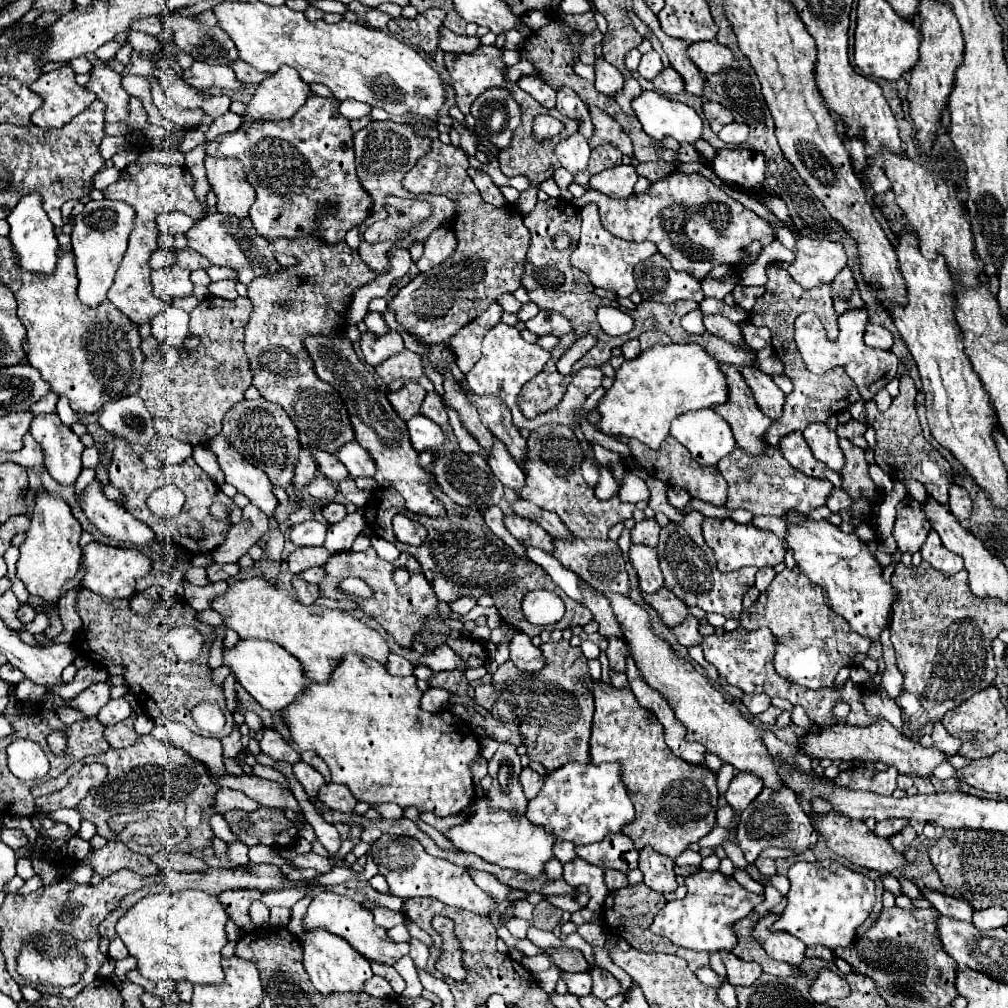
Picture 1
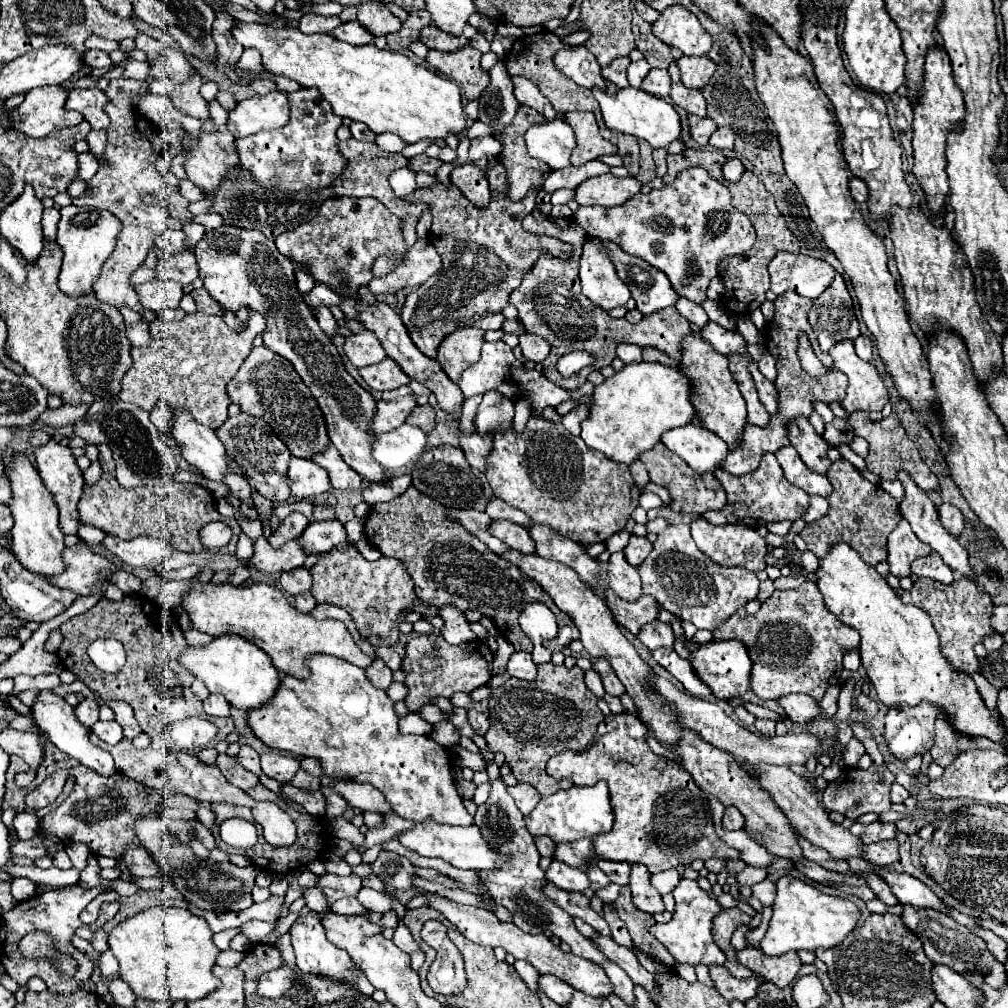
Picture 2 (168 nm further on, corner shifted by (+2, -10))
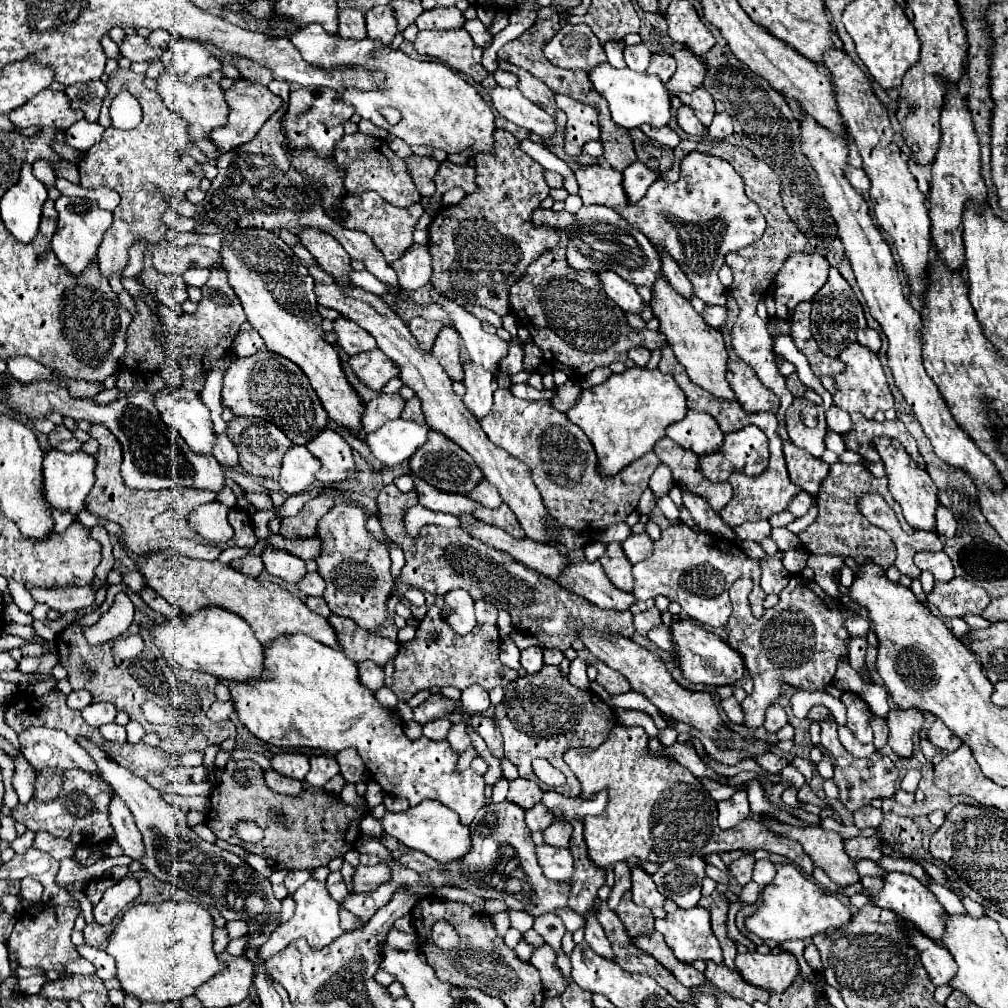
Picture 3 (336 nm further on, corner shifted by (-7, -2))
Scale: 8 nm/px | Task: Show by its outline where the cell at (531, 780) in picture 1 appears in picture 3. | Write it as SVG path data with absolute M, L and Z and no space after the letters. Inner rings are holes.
M516 778L510 782L508 800L514 800L514 804L522 804L522 808L528 810L542 800L542 794L544 792L540 790L540 786L536 782L526 780L526 778Z

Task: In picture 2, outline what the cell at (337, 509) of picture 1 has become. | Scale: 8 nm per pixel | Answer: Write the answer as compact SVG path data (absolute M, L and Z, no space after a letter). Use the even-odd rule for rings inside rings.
M329 520L329 522L311 522L305 532L301 534L301 538L297 538L297 542L301 542L301 548L305 548L305 554L325 554L329 552L333 546L337 544L345 544L347 542L347 534L345 528L339 520Z

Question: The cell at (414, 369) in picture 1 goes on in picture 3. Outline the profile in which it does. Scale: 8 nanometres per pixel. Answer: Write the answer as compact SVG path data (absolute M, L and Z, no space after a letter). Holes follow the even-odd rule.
M378 348L372 352L362 352L358 356L352 356L350 366L358 374L358 378L376 392L380 392L388 380L400 376L398 366Z

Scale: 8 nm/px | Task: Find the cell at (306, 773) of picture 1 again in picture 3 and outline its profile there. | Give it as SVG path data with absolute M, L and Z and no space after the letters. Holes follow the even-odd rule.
M332 754L312 756L310 758L310 772L306 774L306 782L310 786L324 786L336 774L338 774L338 762Z

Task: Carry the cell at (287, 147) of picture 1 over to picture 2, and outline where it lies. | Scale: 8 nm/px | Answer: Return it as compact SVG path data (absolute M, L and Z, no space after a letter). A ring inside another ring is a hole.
M299 88L287 94L291 106L291 118L283 128L273 132L257 132L253 136L239 138L237 154L243 170L249 170L255 182L263 188L281 190L321 190L343 172L345 160L337 150L337 128L343 120L333 114L331 106L323 100L317 88Z

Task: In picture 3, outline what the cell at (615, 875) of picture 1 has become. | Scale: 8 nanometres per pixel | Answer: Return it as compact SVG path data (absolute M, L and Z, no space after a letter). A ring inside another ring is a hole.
M574 820L574 832L570 842L570 852L574 856L576 872L572 876L572 894L570 894L570 908L576 914L588 914L590 906L596 900L596 892L602 884L606 884L606 868L596 866L590 856L584 842L584 824L580 820Z

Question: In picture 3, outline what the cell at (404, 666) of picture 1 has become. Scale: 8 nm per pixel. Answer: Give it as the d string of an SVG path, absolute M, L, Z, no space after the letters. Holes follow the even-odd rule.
M358 662L358 672L362 684L366 684L370 690L380 690L384 686L384 668L368 662Z

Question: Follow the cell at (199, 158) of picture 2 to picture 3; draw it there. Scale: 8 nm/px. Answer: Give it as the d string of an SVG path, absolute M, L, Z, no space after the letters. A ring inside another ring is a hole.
M162 70L160 78L158 78L158 94L162 96L164 104L170 110L176 110L188 122L188 134L190 134L192 146L202 150L208 158L216 158L222 150L210 140L210 132L214 128L226 126L228 124L228 112L230 112L230 108L228 108L228 104L224 100L224 92L220 90L220 86L216 82L212 82L210 78L198 80L194 84L184 84L174 74Z

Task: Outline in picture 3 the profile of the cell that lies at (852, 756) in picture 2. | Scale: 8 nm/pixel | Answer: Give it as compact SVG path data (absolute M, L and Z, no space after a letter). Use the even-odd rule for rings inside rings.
M846 692L840 700L846 704L846 710L848 710L846 726L852 730L852 734L862 744L870 744L874 740L874 736L872 736L872 728L868 724L868 718L870 718L868 704L860 696L856 696L854 692Z

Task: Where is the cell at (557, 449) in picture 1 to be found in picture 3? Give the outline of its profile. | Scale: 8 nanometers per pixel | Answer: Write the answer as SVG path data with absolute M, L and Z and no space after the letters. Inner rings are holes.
M510 390L494 392L490 416L480 422L486 436L508 454L522 460L542 494L546 510L566 528L580 534L596 534L608 526L620 524L638 506L640 494L648 486L658 466L654 452L634 460L616 476L602 476L596 470L596 452L588 436L552 406L550 400L522 400Z

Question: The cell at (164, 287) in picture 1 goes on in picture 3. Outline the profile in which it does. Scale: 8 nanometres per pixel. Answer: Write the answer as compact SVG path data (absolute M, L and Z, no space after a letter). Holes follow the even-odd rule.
M150 268L140 274L140 280L150 290L150 294L154 294L154 298L162 304L174 306L174 304L182 304L188 298L186 282L182 276L162 274L162 272L156 272L154 268Z

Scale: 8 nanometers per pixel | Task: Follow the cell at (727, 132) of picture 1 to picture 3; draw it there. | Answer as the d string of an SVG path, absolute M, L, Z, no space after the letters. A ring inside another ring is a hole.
M720 112L714 116L712 124L708 126L708 138L710 140L726 140L734 132L732 116L728 112Z

